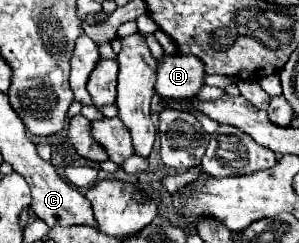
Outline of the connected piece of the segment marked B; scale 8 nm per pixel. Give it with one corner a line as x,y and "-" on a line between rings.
163,56
157,62
155,92
161,98
191,98
203,86
203,62
191,56

